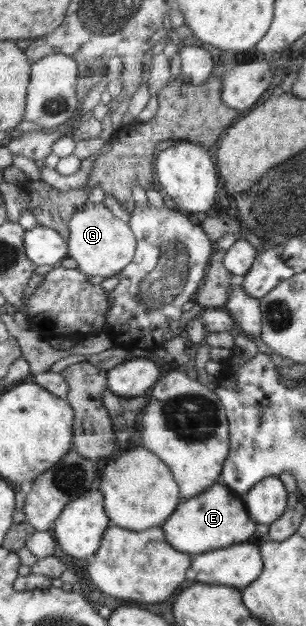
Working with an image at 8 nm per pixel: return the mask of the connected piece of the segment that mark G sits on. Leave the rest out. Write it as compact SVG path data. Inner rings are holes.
M87 203L85 208L74 213L70 219L70 257L77 262L77 269L86 276L100 275L107 278L117 275L137 251L137 238L125 221L115 217L109 208L102 203Z

